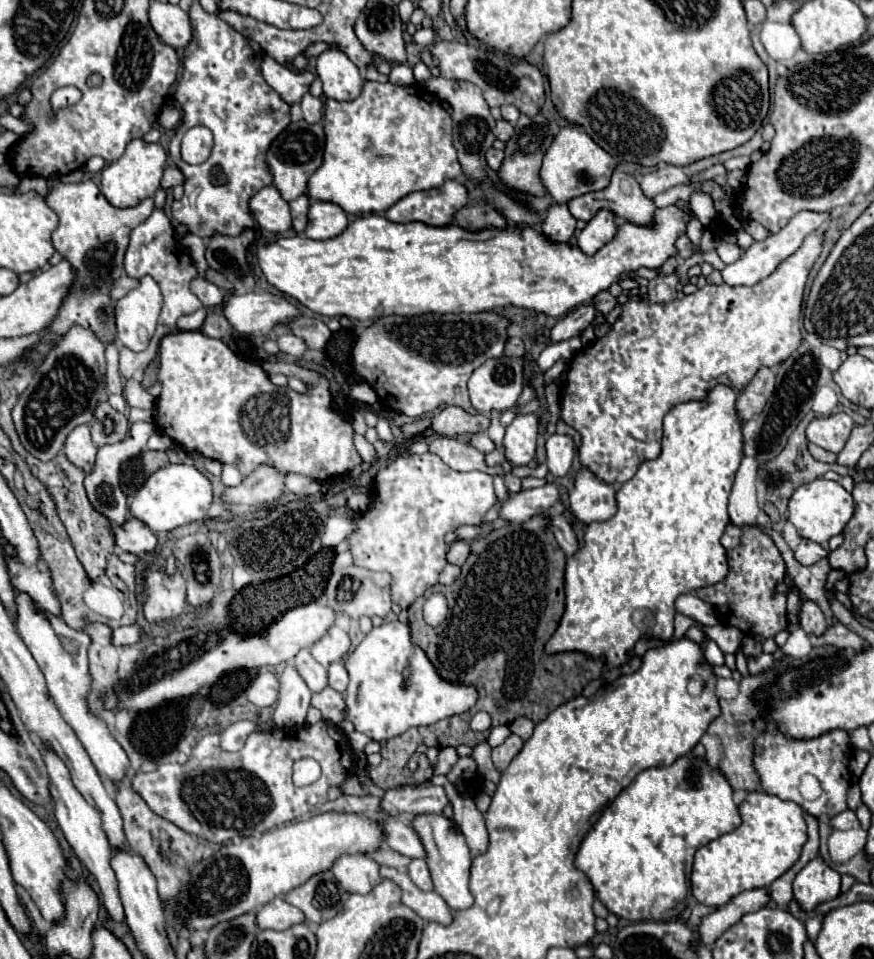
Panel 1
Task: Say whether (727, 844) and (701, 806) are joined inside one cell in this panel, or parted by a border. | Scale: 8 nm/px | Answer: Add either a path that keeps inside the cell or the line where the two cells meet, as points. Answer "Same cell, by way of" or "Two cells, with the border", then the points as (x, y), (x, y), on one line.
Two cells, with the border (691, 898), (688, 877), (694, 864), (697, 850), (701, 846), (720, 838), (723, 834), (732, 832), (741, 825), (742, 818), (738, 806)

